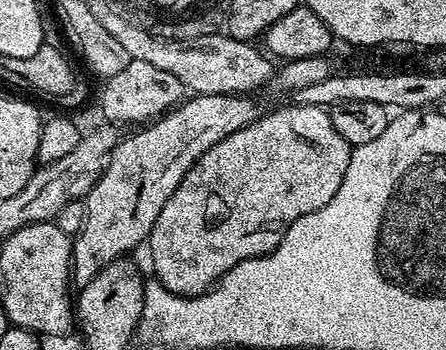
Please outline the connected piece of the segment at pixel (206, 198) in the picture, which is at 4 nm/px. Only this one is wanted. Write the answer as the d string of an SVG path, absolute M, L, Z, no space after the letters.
M282 104L276 110L271 110L259 120L255 120L255 124L247 124L247 128L239 128L239 132L219 140L219 144L211 147L193 165L191 172L187 172L187 176L183 176L179 188L175 188L175 192L171 192L171 200L167 200L167 204L163 204L163 212L159 212L159 220L155 220L155 228L151 228L147 247L149 246L149 258L153 261L153 270L157 273L154 274L156 281L162 282L173 294L179 294L182 298L194 298L196 294L204 294L206 290L217 285L228 270L235 268L235 264L271 253L279 244L279 240L283 240L287 228L291 228L291 224L295 224L295 220L323 208L323 204L328 204L331 196L335 196L335 192L339 192L339 184L343 184L343 176L347 176L350 153L349 142L343 140L343 136L339 136L339 132L335 132L335 124L331 124L329 110L319 106Z

